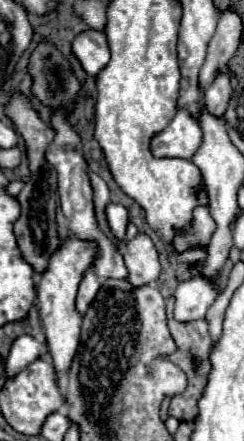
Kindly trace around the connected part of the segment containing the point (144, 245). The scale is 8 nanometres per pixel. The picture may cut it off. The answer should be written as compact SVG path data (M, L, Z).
M137 235L127 243L127 253L123 255L125 265L129 269L129 283L133 287L143 287L157 283L161 275L161 263L153 241L147 235Z

